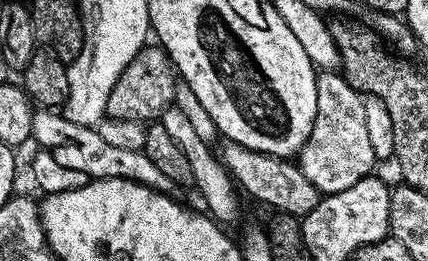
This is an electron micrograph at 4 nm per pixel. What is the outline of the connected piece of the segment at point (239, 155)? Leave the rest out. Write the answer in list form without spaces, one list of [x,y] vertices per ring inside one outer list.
[[[224,141],[222,145],[221,161],[244,195],[247,193],[249,197],[272,206],[272,211],[296,216],[308,214],[319,203],[319,190],[299,171],[294,161],[253,152],[253,148],[245,148],[236,142]]]

